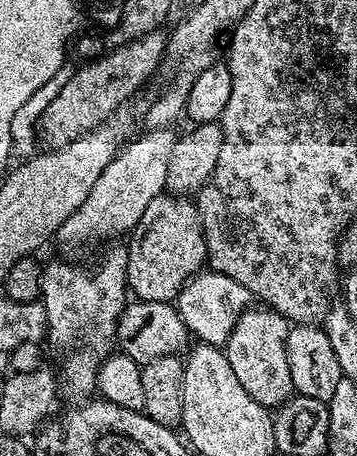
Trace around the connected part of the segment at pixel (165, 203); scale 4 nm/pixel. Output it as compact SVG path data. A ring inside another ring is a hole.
M170 191L155 197L145 215L129 234L131 242L125 245L127 255L127 288L141 301L174 302L183 290L183 284L207 265L207 244L203 238L203 224L199 218L198 204L190 196L176 195Z

